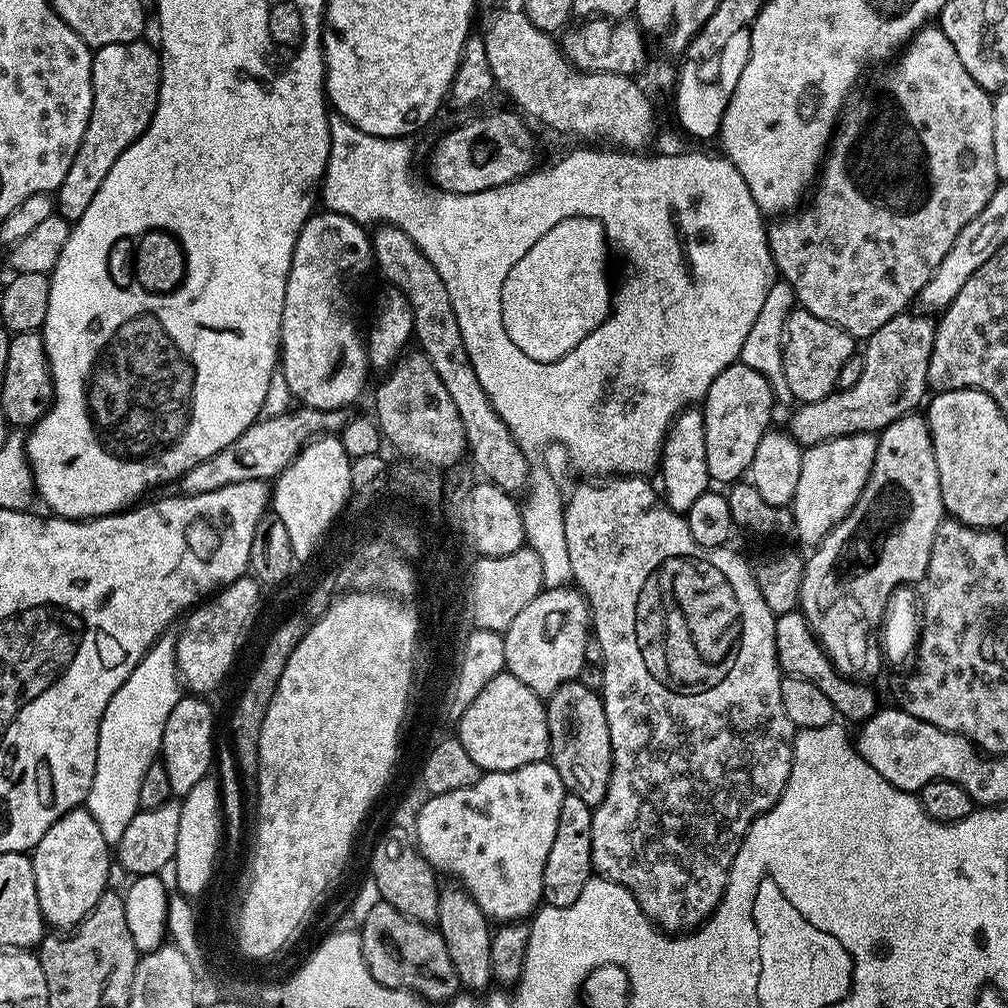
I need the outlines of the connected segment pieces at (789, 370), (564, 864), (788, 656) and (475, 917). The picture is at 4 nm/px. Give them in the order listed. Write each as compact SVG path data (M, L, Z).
M802 307L793 310L785 320L782 352L782 384L790 388L793 401L821 400L837 391L838 374L842 374L842 366L846 366L846 358L854 354L852 344L854 337L846 330L814 318L814 314Z
M569 796L562 798L562 810L558 810L558 834L554 834L554 842L550 846L550 854L546 858L546 870L542 870L543 903L550 908L570 906L582 894L582 886L594 875L592 870L592 810L582 802L582 798Z
M795 610L782 613L776 616L776 629L774 630L774 642L776 643L776 657L781 669L789 676L801 676L818 686L826 698L836 707L837 713L848 720L863 722L868 720L878 711L876 704L876 692L872 688L867 688L867 683L856 678L849 678L843 672L836 671L832 660L824 651L823 644L817 640L812 628L808 625L804 613Z
M441 887L435 927L442 934L442 942L446 942L446 950L450 954L450 962L454 962L454 974L458 974L461 989L480 994L493 983L490 970L490 938L493 929L490 927L488 916L482 914L471 894L465 892L463 887L455 887Z

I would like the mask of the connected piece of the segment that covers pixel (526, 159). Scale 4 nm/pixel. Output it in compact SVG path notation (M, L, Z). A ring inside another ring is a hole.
M492 112L489 116L480 116L453 132L448 132L432 148L428 156L428 176L433 185L441 192L454 194L478 194L482 190L497 188L517 180L520 176L527 176L537 167L536 140L527 128L525 117L512 112Z

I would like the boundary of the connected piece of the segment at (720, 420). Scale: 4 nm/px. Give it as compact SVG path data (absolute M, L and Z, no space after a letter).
M742 363L730 365L714 382L702 401L706 422L706 470L709 481L716 480L720 486L731 486L747 473L750 462L754 462L754 450L758 442L770 431L774 407L773 381L758 370Z

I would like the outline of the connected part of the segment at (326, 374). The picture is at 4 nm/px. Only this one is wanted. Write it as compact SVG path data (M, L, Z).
M327 210L313 211L308 217L308 221L302 226L302 230L296 239L294 254L290 262L290 274L286 278L286 298L282 302L282 326L280 327L280 354L278 357L278 371L286 374L286 386L290 386L290 394L293 401L299 402L305 408L314 410L336 410L338 408L347 409L348 404L352 404L364 392L364 383L368 380L370 365L368 362L368 350L365 337L362 335L362 328L356 325L356 312L352 309L352 291L356 288L356 283L367 274L373 271L374 261L372 259L372 238L366 231L365 225L352 220L349 216L343 216L337 212Z

